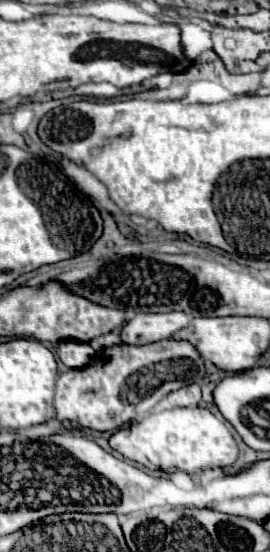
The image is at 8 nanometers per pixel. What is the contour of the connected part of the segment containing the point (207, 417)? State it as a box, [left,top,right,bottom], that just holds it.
[109,407,239,475]

